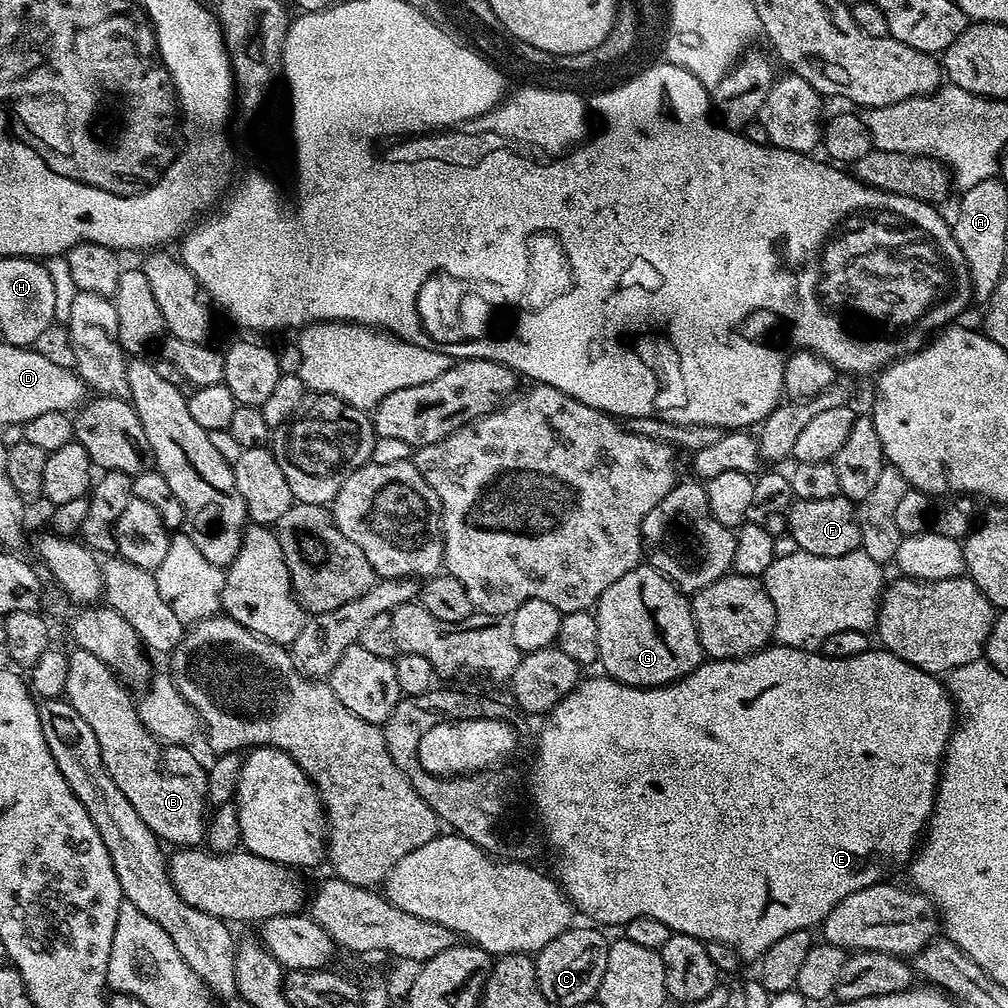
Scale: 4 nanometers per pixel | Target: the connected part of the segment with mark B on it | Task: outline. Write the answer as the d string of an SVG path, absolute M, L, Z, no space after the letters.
M76 648L68 652L68 669L66 670L66 686L64 696L69 704L82 714L82 719L94 730L94 738L98 738L98 750L102 750L102 762L114 778L114 786L126 794L130 806L134 806L138 818L150 826L150 830L165 845L200 846L206 840L206 801L208 798L207 767L191 752L191 747L183 744L165 744L156 739L140 721L138 704L128 692L129 689L120 678L108 668L100 658L94 658L86 650Z

